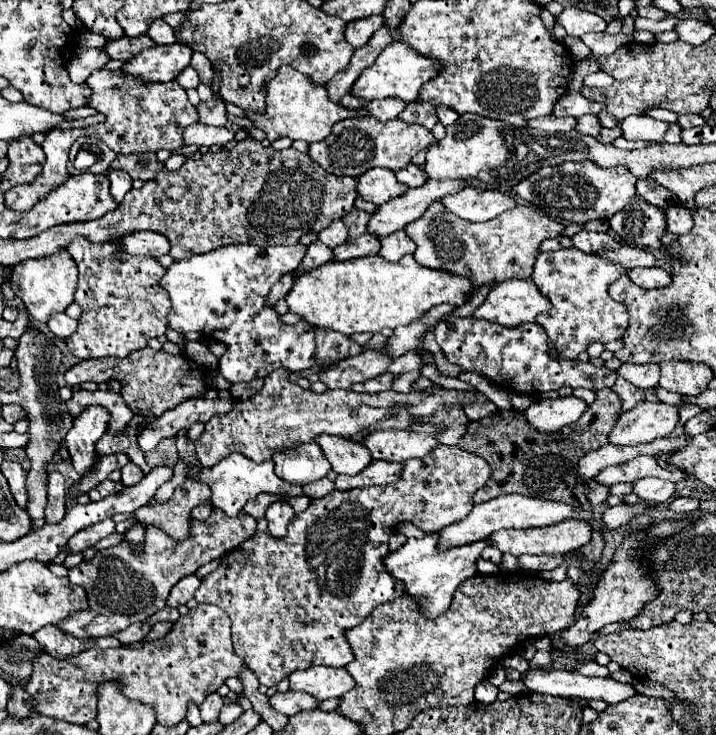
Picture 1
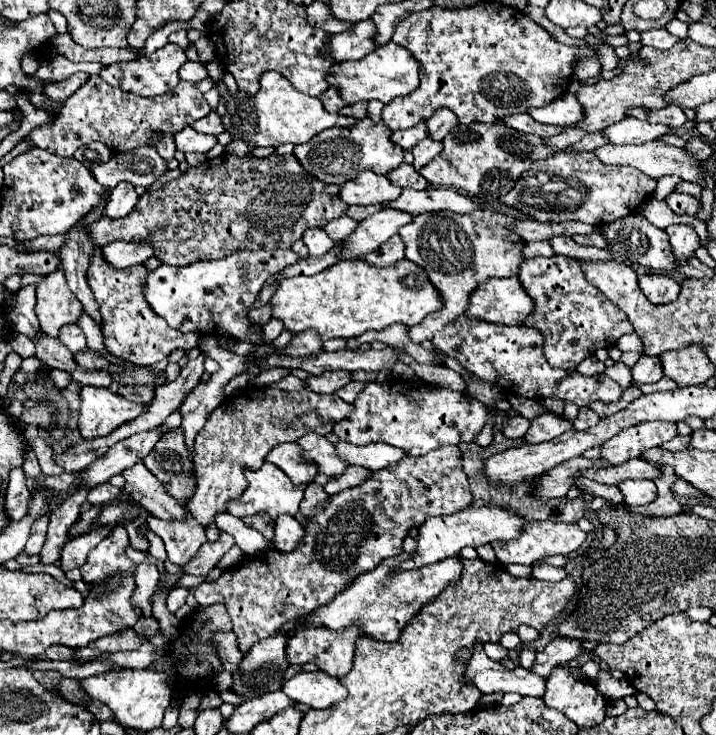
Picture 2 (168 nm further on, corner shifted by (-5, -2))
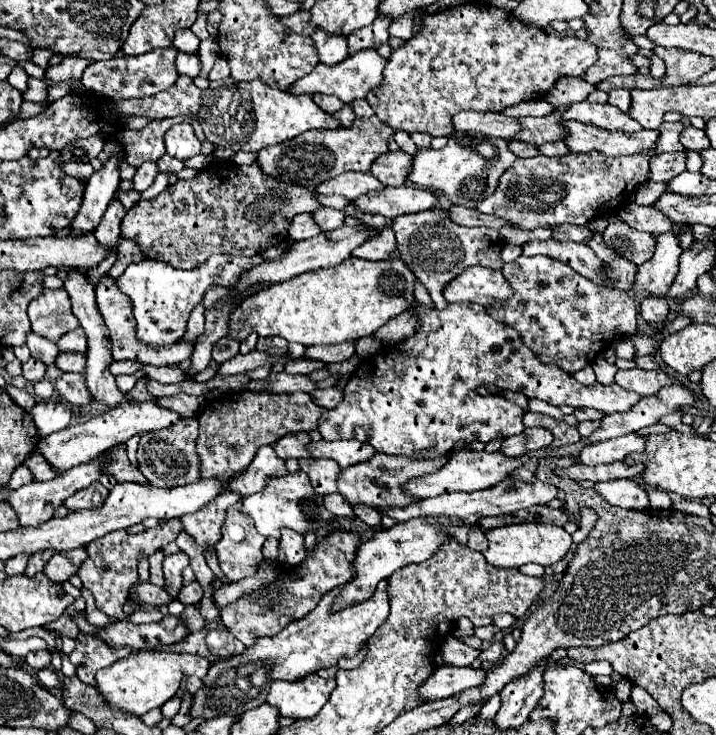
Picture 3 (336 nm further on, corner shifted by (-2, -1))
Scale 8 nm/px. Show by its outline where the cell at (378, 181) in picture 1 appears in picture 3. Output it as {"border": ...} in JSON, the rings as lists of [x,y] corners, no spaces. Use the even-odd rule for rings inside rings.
{"border":[[[342,173],[340,177],[328,179],[322,185],[316,187],[320,195],[342,195],[348,201],[356,201],[356,197],[368,193],[368,191],[380,191],[384,185],[376,181],[370,173]]]}

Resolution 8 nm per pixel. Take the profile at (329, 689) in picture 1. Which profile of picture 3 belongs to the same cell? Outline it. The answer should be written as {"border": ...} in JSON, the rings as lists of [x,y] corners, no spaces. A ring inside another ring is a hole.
{"border":[[[316,673],[304,677],[304,681],[274,681],[266,701],[278,707],[282,717],[308,719],[320,713],[322,705],[328,701],[334,691],[334,679],[322,679]]]}

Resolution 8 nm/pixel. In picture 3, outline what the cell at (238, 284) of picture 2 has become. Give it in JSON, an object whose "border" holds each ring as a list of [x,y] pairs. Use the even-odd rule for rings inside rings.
{"border":[[[212,255],[208,261],[204,261],[202,265],[190,269],[190,271],[182,271],[182,269],[174,269],[168,263],[162,261],[150,261],[144,259],[140,263],[132,263],[126,267],[126,271],[118,277],[118,287],[122,293],[126,293],[132,299],[134,305],[134,317],[136,317],[136,337],[144,343],[150,345],[170,345],[176,343],[184,337],[186,333],[186,323],[190,313],[194,311],[194,307],[198,303],[202,303],[204,293],[214,287],[214,285],[222,285],[226,289],[232,289],[232,285],[236,285],[236,281],[240,281],[240,275],[260,263],[264,263],[268,259],[264,259],[262,255],[252,255],[252,257],[232,257],[232,255]]]}

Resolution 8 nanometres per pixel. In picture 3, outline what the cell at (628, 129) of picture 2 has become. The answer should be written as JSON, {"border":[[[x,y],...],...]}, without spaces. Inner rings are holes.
{"border":[[[572,103],[570,109],[564,113],[564,117],[572,121],[580,121],[584,125],[600,125],[600,129],[608,131],[624,131],[624,133],[638,133],[642,131],[640,123],[628,117],[628,113],[620,111],[614,105],[598,105],[598,103]]]}

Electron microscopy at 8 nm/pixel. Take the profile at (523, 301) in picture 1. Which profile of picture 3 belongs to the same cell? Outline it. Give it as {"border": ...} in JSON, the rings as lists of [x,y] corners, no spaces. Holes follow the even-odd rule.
{"border":[[[468,267],[460,277],[456,277],[444,289],[448,303],[478,303],[482,307],[492,307],[496,301],[508,301],[512,297],[512,287],[500,271],[490,271],[484,267]]]}

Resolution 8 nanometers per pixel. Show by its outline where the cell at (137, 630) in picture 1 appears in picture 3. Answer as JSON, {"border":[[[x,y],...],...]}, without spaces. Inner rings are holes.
{"border":[[[76,612],[74,620],[79,633],[76,637],[76,647],[68,655],[68,659],[76,667],[76,677],[86,685],[94,685],[96,671],[116,663],[122,657],[128,657],[132,649],[108,649],[108,645],[104,645],[104,641],[94,635],[98,627],[90,625],[84,612]]]}

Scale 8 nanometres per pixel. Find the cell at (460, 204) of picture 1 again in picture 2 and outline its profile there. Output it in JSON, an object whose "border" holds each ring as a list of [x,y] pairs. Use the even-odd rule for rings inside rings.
{"border":[[[403,188],[401,196],[393,202],[383,204],[387,208],[395,208],[407,214],[423,214],[423,212],[439,212],[439,210],[451,210],[457,214],[471,212],[473,208],[477,210],[479,206],[469,200],[469,196],[455,192],[451,188],[425,188],[425,190],[413,190],[413,188]]]}

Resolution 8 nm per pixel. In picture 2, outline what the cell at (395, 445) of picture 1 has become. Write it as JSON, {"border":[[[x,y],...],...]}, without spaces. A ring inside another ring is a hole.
{"border":[[[337,442],[335,450],[343,462],[365,466],[369,470],[381,470],[383,466],[389,466],[391,462],[399,462],[399,458],[405,456],[403,450],[391,444],[383,444],[383,442],[375,442],[367,446],[357,446],[351,442]]]}

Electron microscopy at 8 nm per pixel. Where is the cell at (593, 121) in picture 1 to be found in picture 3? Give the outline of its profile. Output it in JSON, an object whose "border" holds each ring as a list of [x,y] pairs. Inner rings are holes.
{"border":[[[510,141],[510,149],[518,155],[518,157],[536,157],[540,155],[538,147],[532,143],[524,143],[524,141]]]}

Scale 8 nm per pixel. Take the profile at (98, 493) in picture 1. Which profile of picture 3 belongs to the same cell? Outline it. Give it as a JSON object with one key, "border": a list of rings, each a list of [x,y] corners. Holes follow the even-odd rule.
{"border":[[[96,481],[96,483],[92,483],[90,487],[76,491],[72,497],[68,497],[68,499],[64,501],[64,505],[66,505],[70,511],[94,509],[94,507],[100,507],[106,497],[108,497],[108,489],[106,489],[102,483]]]}

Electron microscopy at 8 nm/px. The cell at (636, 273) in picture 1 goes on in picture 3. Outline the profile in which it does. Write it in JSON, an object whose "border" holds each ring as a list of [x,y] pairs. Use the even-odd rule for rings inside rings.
{"border":[[[642,297],[640,301],[640,315],[644,317],[644,321],[666,321],[670,313],[670,305],[664,297]]]}

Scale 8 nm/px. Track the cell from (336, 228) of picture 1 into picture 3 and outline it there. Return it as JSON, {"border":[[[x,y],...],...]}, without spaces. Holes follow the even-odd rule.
{"border":[[[324,207],[314,213],[314,221],[320,225],[322,231],[332,231],[332,229],[338,229],[340,225],[344,225],[344,213],[338,209]]]}

